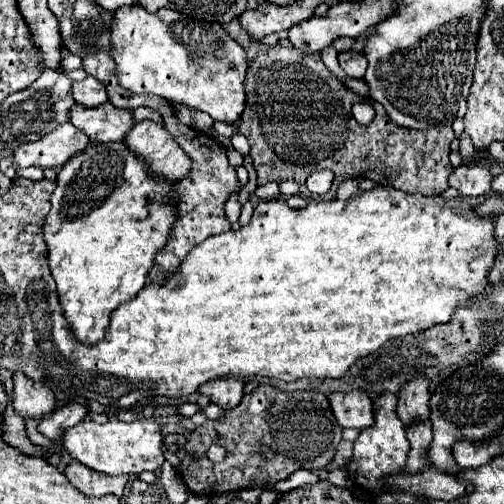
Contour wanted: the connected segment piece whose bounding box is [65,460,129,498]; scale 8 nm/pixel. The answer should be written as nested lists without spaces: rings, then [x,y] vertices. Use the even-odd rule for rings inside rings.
[[[71,460],[65,468],[65,476],[69,482],[89,498],[101,498],[107,494],[115,494],[117,498],[123,496],[125,484],[129,476],[103,476],[99,472],[91,472],[87,466],[79,464],[77,460]]]

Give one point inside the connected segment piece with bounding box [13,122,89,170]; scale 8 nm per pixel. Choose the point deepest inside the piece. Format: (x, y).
(54, 150)

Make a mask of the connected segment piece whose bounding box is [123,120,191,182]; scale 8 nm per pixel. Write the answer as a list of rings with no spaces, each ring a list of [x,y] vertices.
[[[137,122],[123,144],[135,156],[141,156],[149,164],[149,170],[163,180],[177,182],[191,170],[189,156],[157,122]]]

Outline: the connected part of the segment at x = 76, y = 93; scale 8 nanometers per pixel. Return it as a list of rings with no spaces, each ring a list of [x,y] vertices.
[[[87,76],[81,82],[73,82],[71,88],[71,96],[77,104],[81,106],[101,106],[103,102],[107,102],[107,90],[103,88],[103,84],[99,80],[95,80],[93,76]]]

